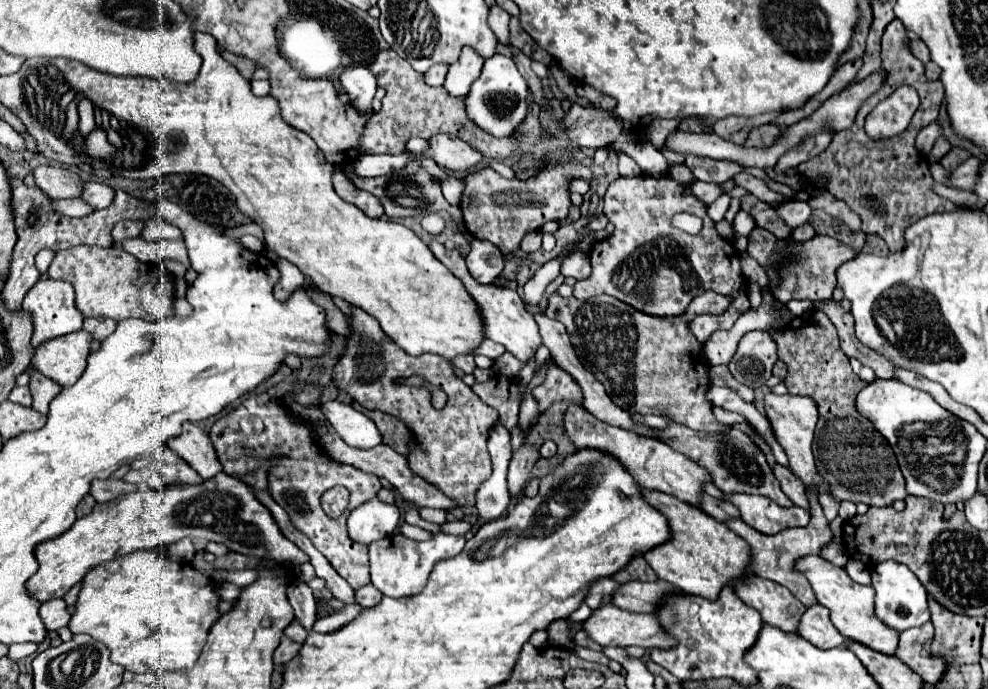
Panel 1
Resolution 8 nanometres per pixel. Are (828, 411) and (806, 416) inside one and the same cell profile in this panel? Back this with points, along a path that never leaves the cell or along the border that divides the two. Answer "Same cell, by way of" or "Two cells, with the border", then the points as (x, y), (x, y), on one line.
Two cells, with the border (789, 393), (811, 397), (817, 403), (818, 422), (815, 428), (812, 451), (817, 472), (822, 481), (826, 481), (829, 493)

